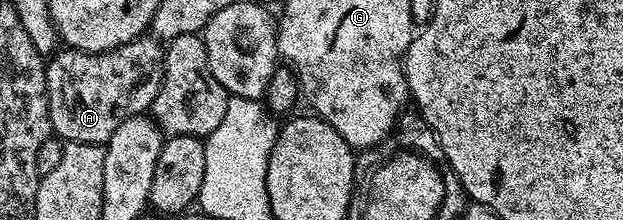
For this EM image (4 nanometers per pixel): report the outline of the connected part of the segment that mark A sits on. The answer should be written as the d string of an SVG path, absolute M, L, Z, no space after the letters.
M145 34L109 52L78 52L71 47L66 47L64 51L58 51L52 57L54 60L50 59L45 65L49 117L54 137L74 144L104 146L108 144L111 134L115 134L115 130L119 130L119 126L129 116L140 116L152 109L153 99L161 89L161 73L165 62L165 49L160 39Z

